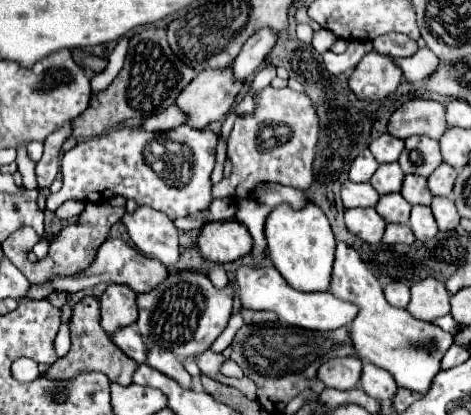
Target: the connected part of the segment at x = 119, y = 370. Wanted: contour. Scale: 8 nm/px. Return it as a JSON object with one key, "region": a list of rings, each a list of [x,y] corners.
{"region":[[[87,296],[83,302],[79,302],[75,308],[73,308],[73,316],[71,316],[71,350],[67,356],[59,358],[51,370],[47,372],[49,378],[55,378],[55,380],[67,380],[67,378],[73,378],[73,374],[79,374],[79,372],[89,372],[89,370],[97,370],[97,372],[103,372],[109,376],[111,382],[117,382],[121,386],[129,386],[131,384],[131,378],[133,378],[133,372],[137,370],[137,362],[133,362],[129,356],[121,354],[121,350],[111,342],[111,338],[101,330],[101,324],[99,324],[99,302],[93,298],[93,296]]]}

